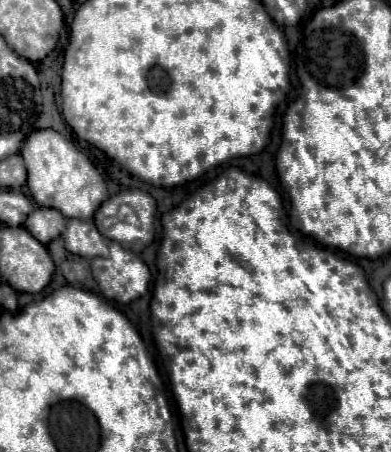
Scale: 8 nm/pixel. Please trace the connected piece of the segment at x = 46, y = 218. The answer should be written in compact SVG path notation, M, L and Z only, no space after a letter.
M40 207L40 209L34 209L32 215L28 215L24 225L40 243L46 245L64 231L66 217L56 209Z

